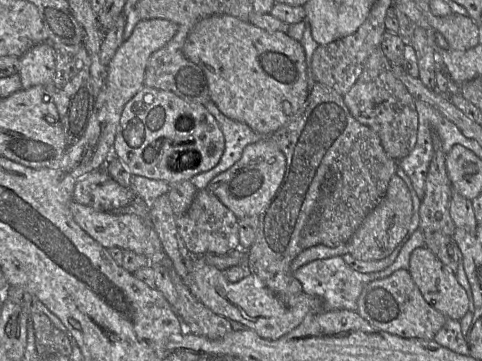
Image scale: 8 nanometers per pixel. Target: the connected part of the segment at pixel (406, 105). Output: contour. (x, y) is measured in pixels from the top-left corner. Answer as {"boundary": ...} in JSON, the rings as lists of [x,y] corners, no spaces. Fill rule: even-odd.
{"boundary":[[[380,47],[369,56],[361,75],[343,99],[351,115],[377,133],[384,151],[390,158],[400,161],[412,151],[418,131],[415,100],[394,76],[392,65]]]}

